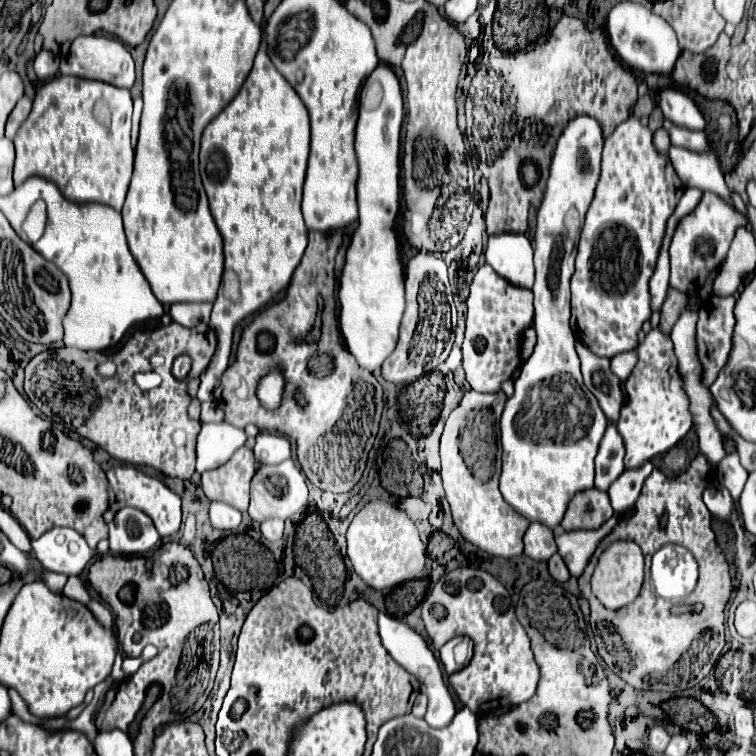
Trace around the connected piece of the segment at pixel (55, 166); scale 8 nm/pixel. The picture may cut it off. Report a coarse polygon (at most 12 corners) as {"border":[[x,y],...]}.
{"border":[[57,75],[15,137],[15,185],[121,211],[131,93]]}

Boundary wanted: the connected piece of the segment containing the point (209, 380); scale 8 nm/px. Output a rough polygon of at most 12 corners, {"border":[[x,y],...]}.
{"border":[[267,55],[205,127],[199,167],[225,267],[201,373],[307,247],[307,107]]}

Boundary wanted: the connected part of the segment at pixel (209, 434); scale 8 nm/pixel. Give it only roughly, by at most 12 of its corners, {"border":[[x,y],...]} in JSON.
{"border":[[227,421],[203,423],[197,473],[227,463],[245,431]]}

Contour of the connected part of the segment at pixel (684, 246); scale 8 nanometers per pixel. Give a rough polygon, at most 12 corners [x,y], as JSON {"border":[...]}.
{"border":[[705,191],[673,233],[671,287],[699,291],[747,217]]}

